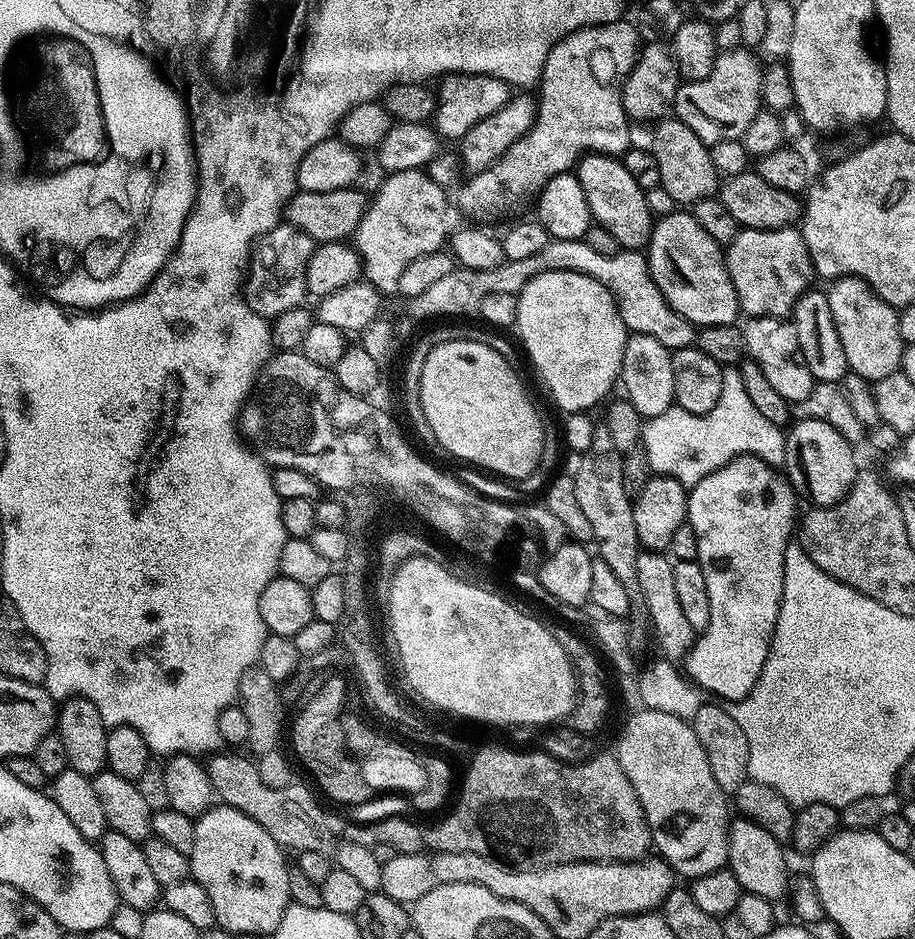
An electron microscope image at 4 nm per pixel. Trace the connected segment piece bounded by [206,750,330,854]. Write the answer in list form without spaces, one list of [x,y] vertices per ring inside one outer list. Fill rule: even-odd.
[[[224,751],[213,755],[209,759],[213,760],[207,761],[206,767],[213,793],[219,799],[221,796],[224,799],[221,801],[227,807],[254,818],[254,822],[258,822],[258,826],[262,826],[262,830],[266,830],[266,834],[270,834],[270,838],[274,838],[274,842],[285,850],[293,848],[293,853],[296,854],[306,850],[329,851],[328,828],[324,825],[324,816],[320,813],[315,798],[312,797],[311,787],[308,789],[300,782],[294,782],[288,788],[266,786],[266,782],[262,782],[262,774],[258,774],[253,761],[248,761],[244,756],[235,756],[232,753],[235,751]]]

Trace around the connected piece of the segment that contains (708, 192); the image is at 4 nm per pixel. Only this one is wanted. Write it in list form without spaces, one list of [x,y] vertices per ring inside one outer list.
[[[675,118],[661,119],[656,126],[652,132],[650,150],[658,162],[660,186],[680,206],[691,206],[707,196],[716,196],[718,177],[714,162],[710,162],[709,145],[704,144],[702,138],[698,138],[698,134],[690,130],[690,126]]]

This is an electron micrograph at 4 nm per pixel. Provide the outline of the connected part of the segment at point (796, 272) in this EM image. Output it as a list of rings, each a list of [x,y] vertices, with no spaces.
[[[796,226],[766,229],[764,231],[741,227],[726,246],[726,259],[730,282],[734,282],[734,294],[738,294],[740,311],[748,318],[758,316],[787,317],[798,302],[798,298],[813,287],[812,259],[806,250],[804,236],[799,227]]]

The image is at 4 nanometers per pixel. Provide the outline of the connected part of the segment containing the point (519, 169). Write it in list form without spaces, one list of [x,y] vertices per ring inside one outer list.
[[[614,18],[609,24],[589,24],[578,30],[565,34],[550,50],[546,66],[538,81],[538,103],[534,126],[506,154],[498,157],[486,170],[469,175],[455,189],[454,208],[466,219],[480,226],[492,226],[495,220],[504,220],[524,207],[531,205],[540,191],[554,178],[563,172],[572,172],[580,162],[581,156],[595,154],[598,156],[623,157],[633,143],[628,133],[630,119],[624,110],[624,83],[632,72],[642,49],[642,41],[632,23],[624,18]]]

